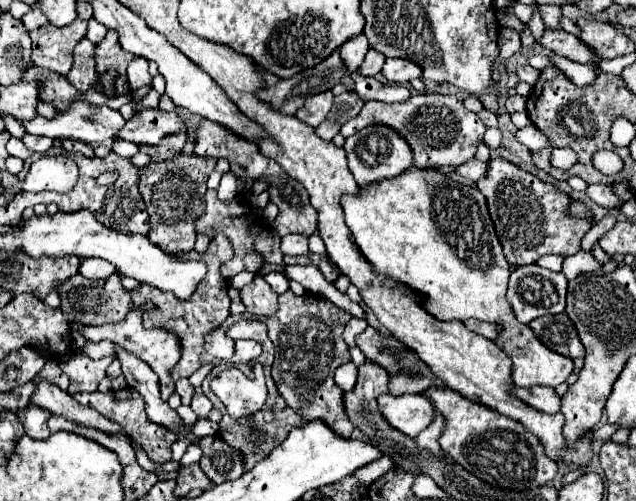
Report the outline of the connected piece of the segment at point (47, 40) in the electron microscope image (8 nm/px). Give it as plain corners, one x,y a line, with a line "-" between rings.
76,20
64,28
46,24
38,30
32,30
32,62
40,68
66,74
74,62
74,46
86,36
86,28
86,20

